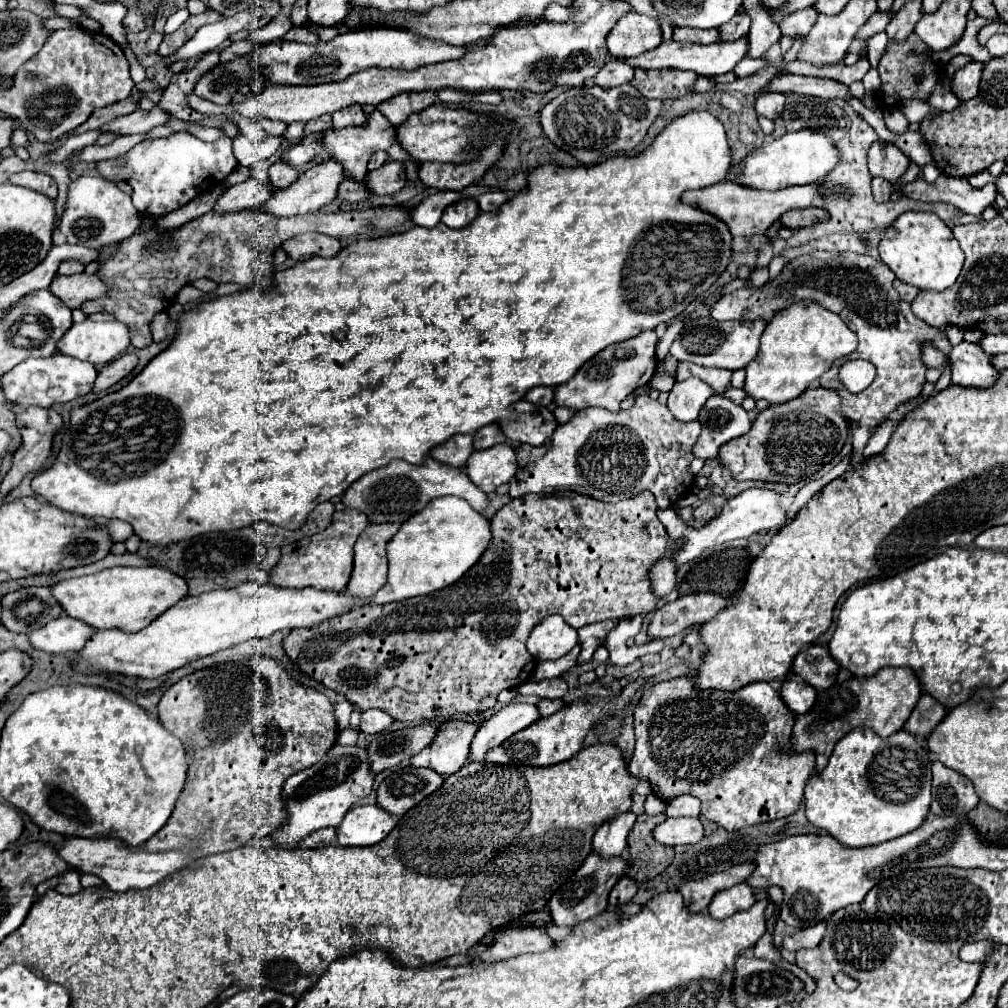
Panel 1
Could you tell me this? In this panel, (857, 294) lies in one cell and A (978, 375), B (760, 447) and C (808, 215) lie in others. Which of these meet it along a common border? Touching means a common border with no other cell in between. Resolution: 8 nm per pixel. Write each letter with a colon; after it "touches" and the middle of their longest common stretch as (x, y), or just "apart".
A: touches (949, 356)
B: touches (840, 401)
C: apart

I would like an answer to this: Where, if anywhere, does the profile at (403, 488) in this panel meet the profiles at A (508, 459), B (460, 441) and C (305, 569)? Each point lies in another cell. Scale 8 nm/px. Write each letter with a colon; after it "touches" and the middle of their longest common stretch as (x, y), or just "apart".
A: touches (473, 482)
B: touches (446, 464)
C: touches (361, 512)

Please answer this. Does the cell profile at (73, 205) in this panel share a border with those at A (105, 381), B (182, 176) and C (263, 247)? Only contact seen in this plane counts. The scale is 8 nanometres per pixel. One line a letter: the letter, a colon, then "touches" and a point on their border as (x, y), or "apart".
A: apart
B: touches (135, 207)
C: touches (125, 238)

